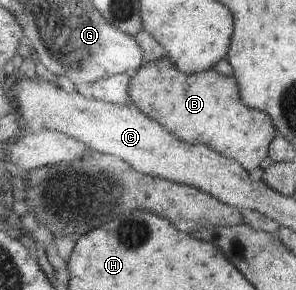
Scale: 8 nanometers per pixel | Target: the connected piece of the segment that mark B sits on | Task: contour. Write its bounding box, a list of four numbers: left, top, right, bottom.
[129,57,278,172]

